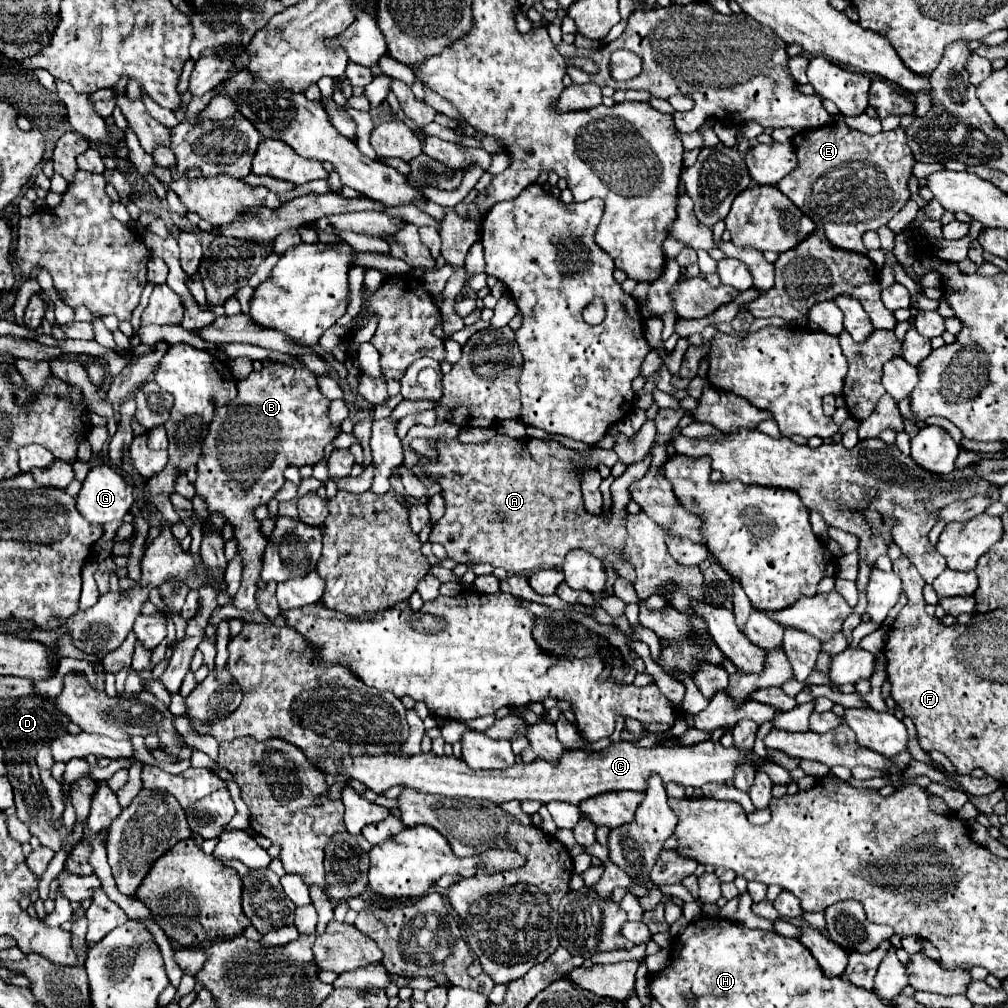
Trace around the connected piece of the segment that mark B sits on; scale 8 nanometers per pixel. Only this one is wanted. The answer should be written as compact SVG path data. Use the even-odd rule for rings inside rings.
M274 363L264 367L260 373L250 373L244 381L238 381L238 397L230 401L226 407L220 407L210 423L210 431L202 445L202 457L198 459L198 479L194 483L196 495L204 499L208 513L224 515L226 523L234 527L234 539L238 541L238 555L242 557L242 581L240 589L232 599L232 605L242 611L256 611L256 591L258 579L262 571L262 555L266 551L268 537L262 535L260 521L252 515L256 507L274 499L274 495L284 485L284 469L286 467L302 467L316 465L324 457L324 447L340 433L340 429L332 429L326 411L330 399L326 399L316 385L314 375L308 369L296 369L282 363Z

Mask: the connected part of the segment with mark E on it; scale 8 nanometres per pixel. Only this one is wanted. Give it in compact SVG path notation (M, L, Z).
M844 121L826 123L826 127L818 127L816 131L800 131L792 139L794 151L798 155L798 167L776 183L776 187L808 215L814 223L820 223L826 231L826 237L842 249L858 251L866 255L868 249L862 243L862 235L868 229L878 229L886 225L910 199L908 181L912 177L914 155L906 143L906 133L896 127L892 131L880 131L878 135L864 135L856 129L850 129Z

